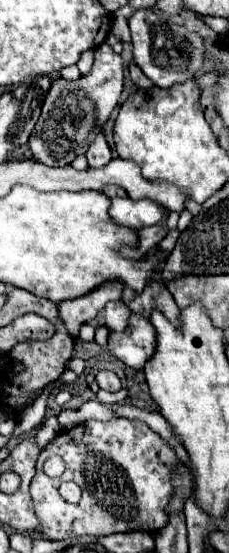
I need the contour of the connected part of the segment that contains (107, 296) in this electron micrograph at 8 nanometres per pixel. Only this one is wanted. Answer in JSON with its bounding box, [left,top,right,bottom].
[59,283,123,339]

